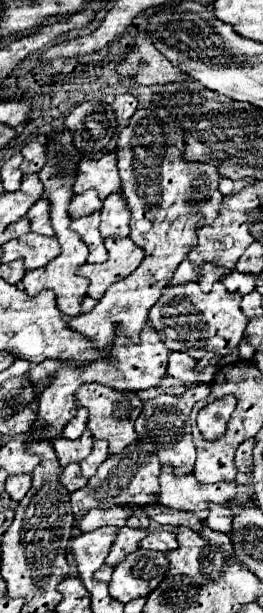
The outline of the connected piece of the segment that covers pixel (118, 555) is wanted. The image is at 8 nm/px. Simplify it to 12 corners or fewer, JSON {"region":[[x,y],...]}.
{"region":[[121,526],[107,564],[115,566],[147,536],[145,528]]}

